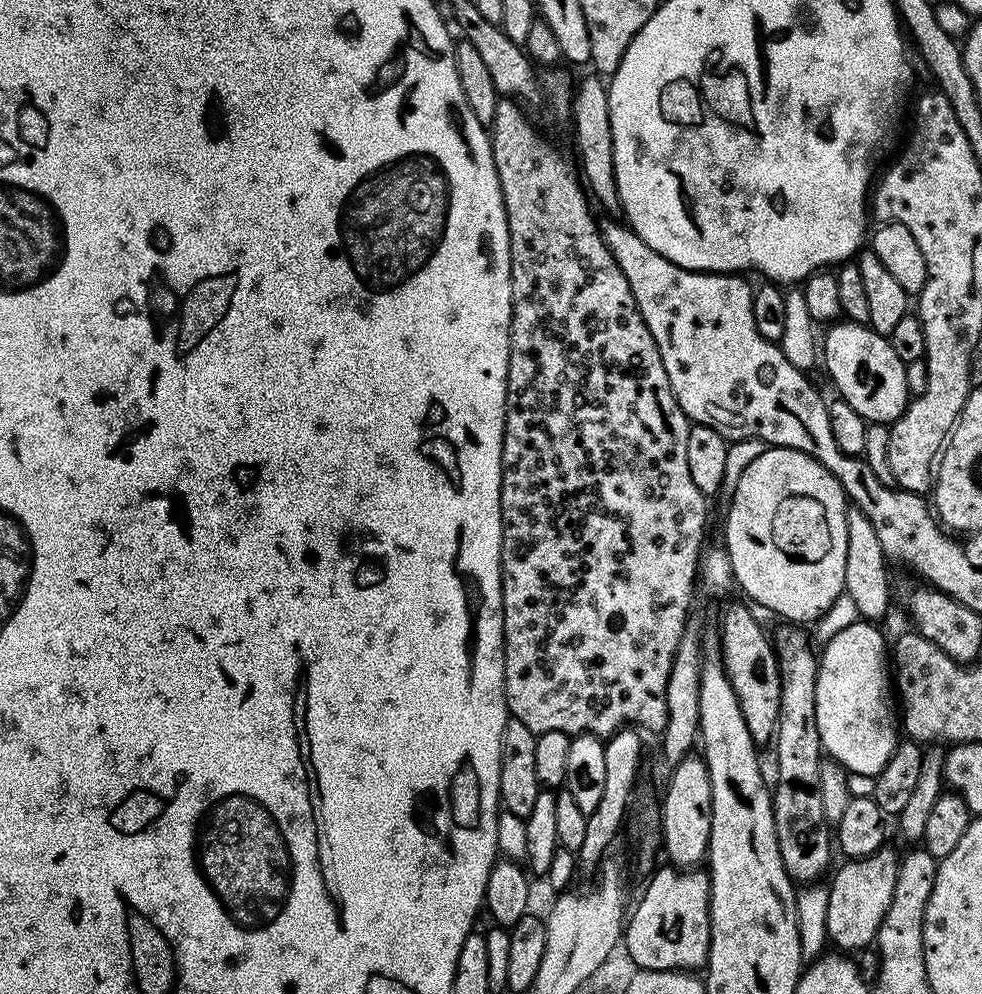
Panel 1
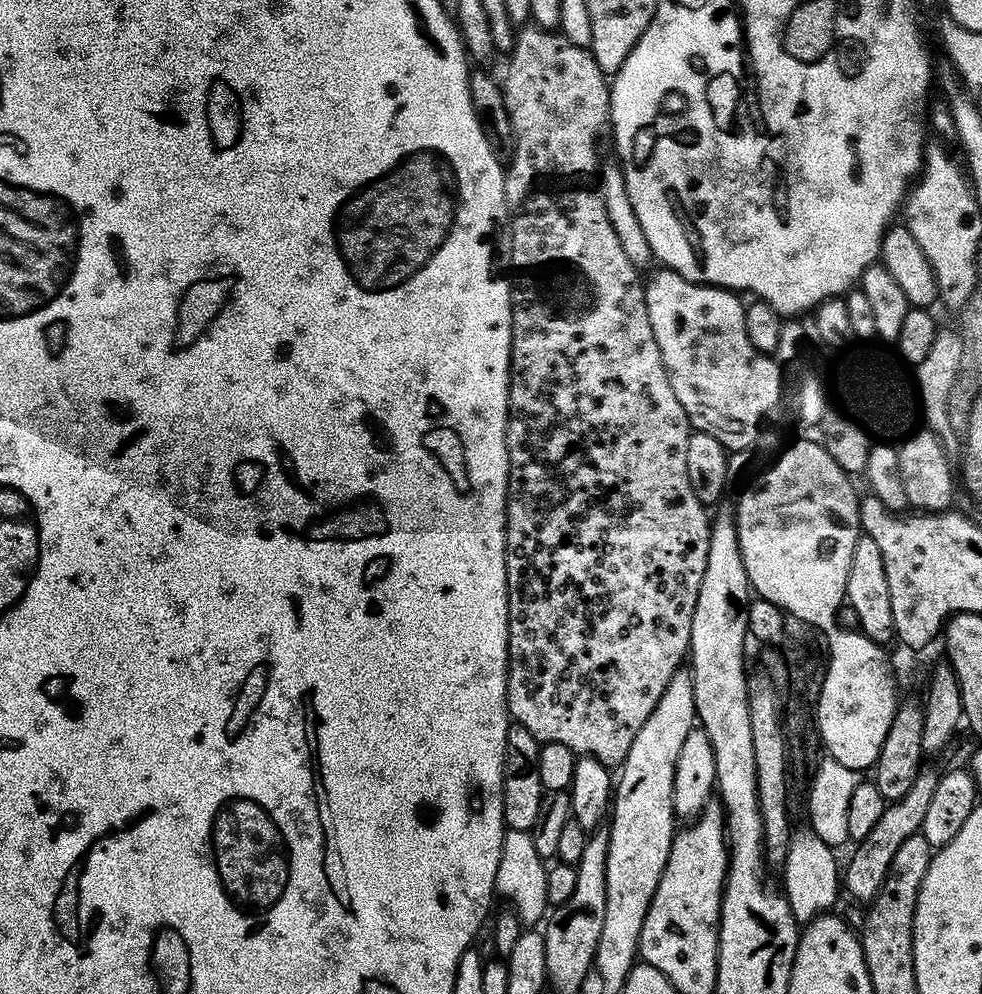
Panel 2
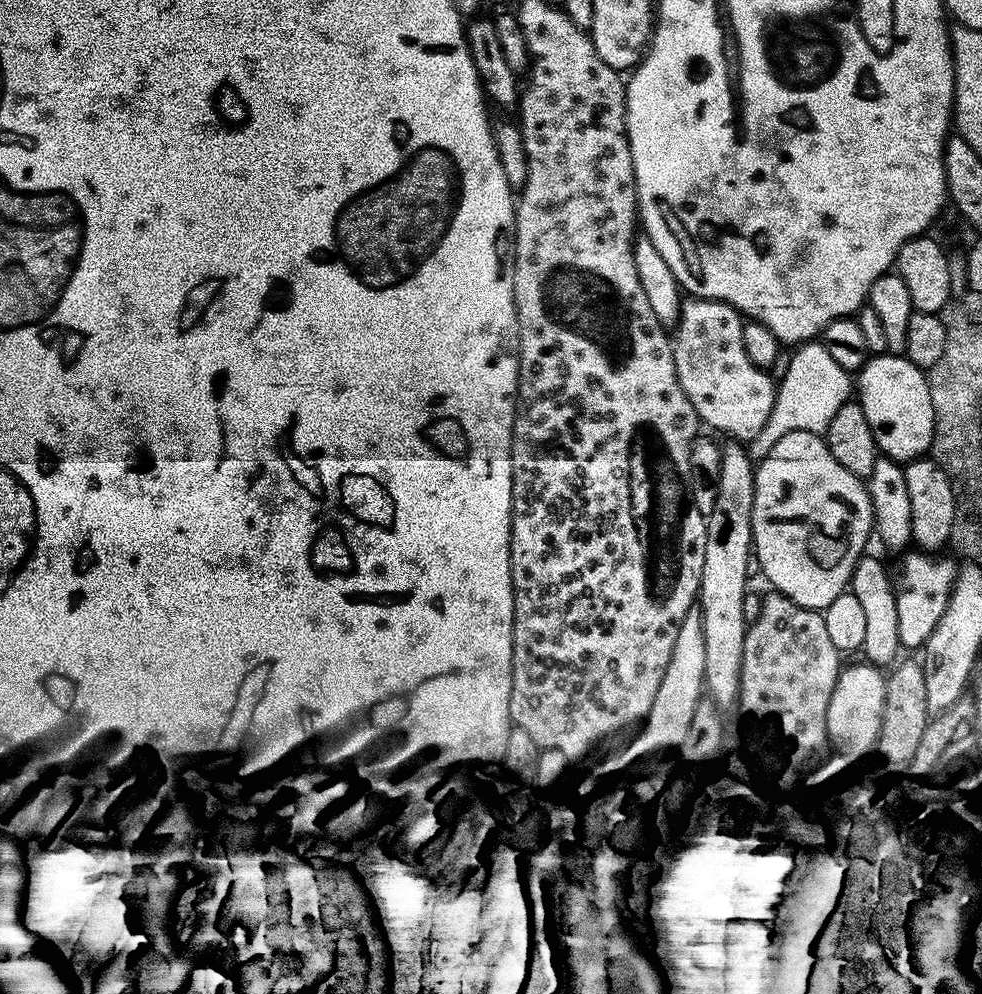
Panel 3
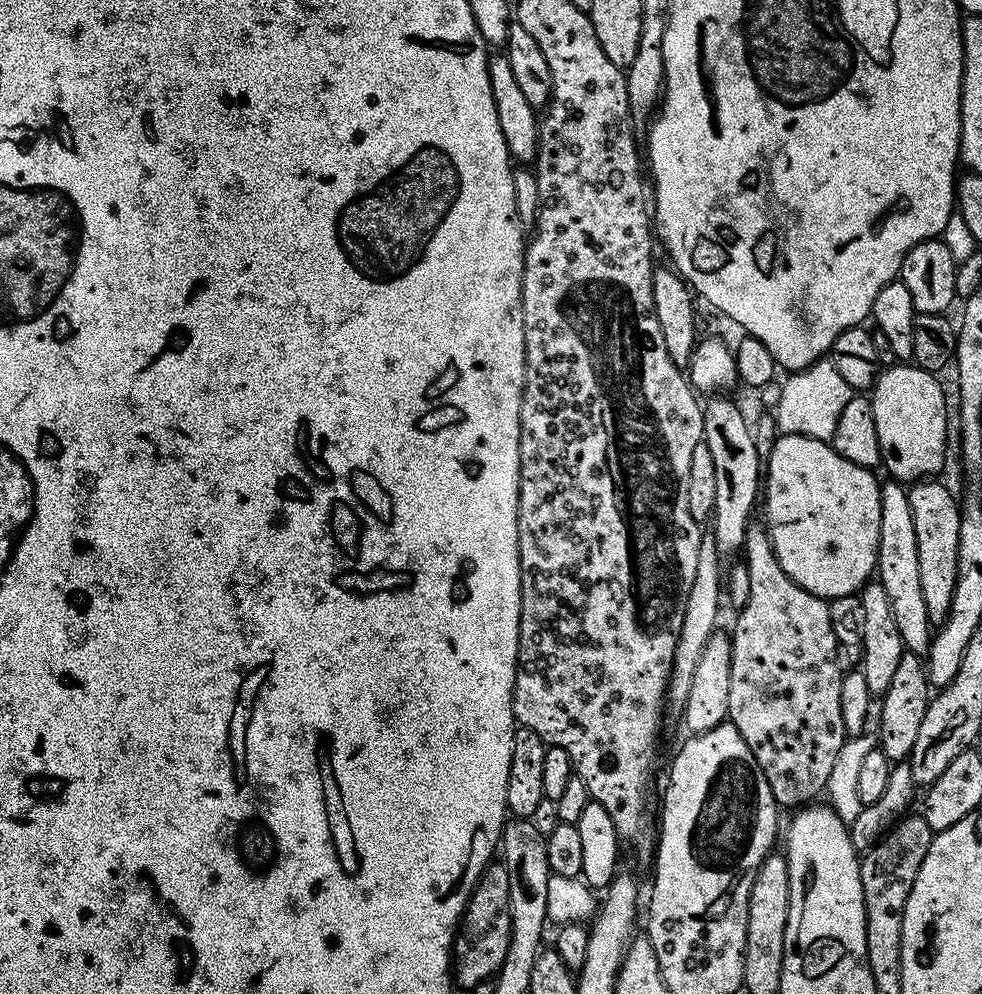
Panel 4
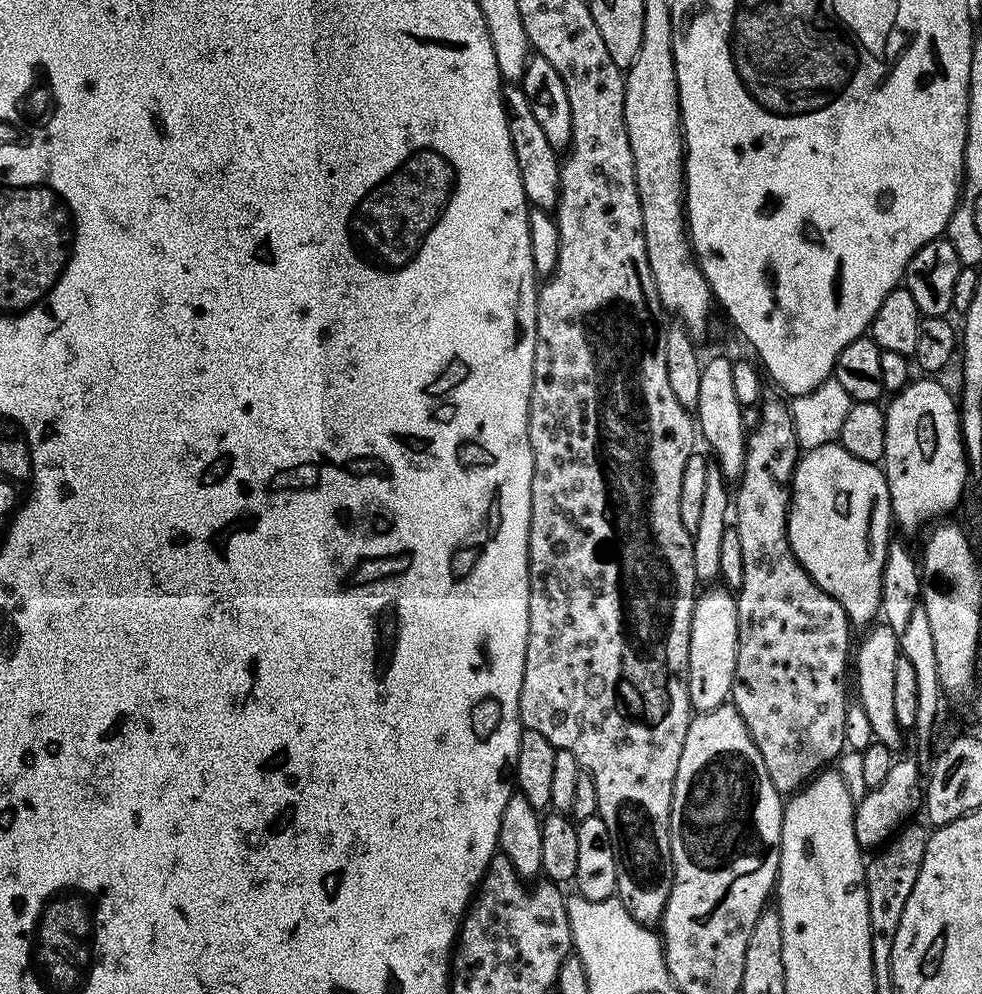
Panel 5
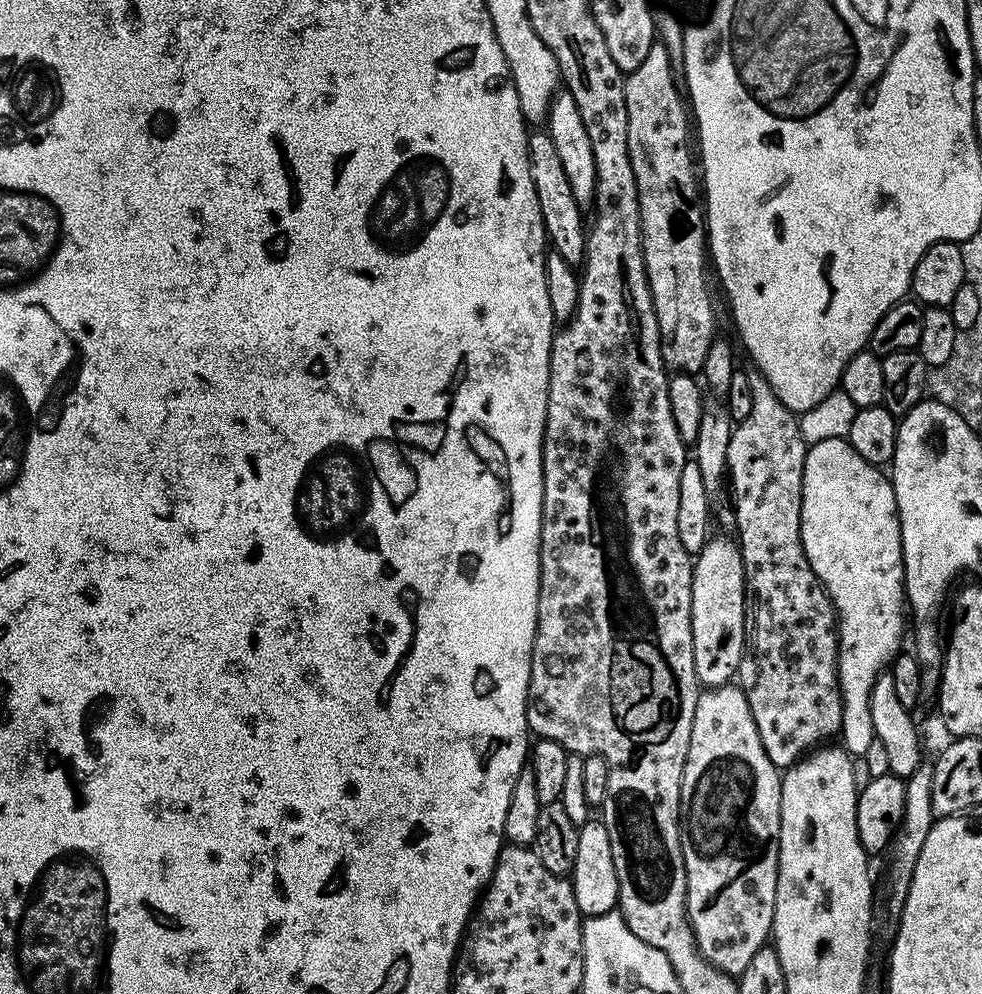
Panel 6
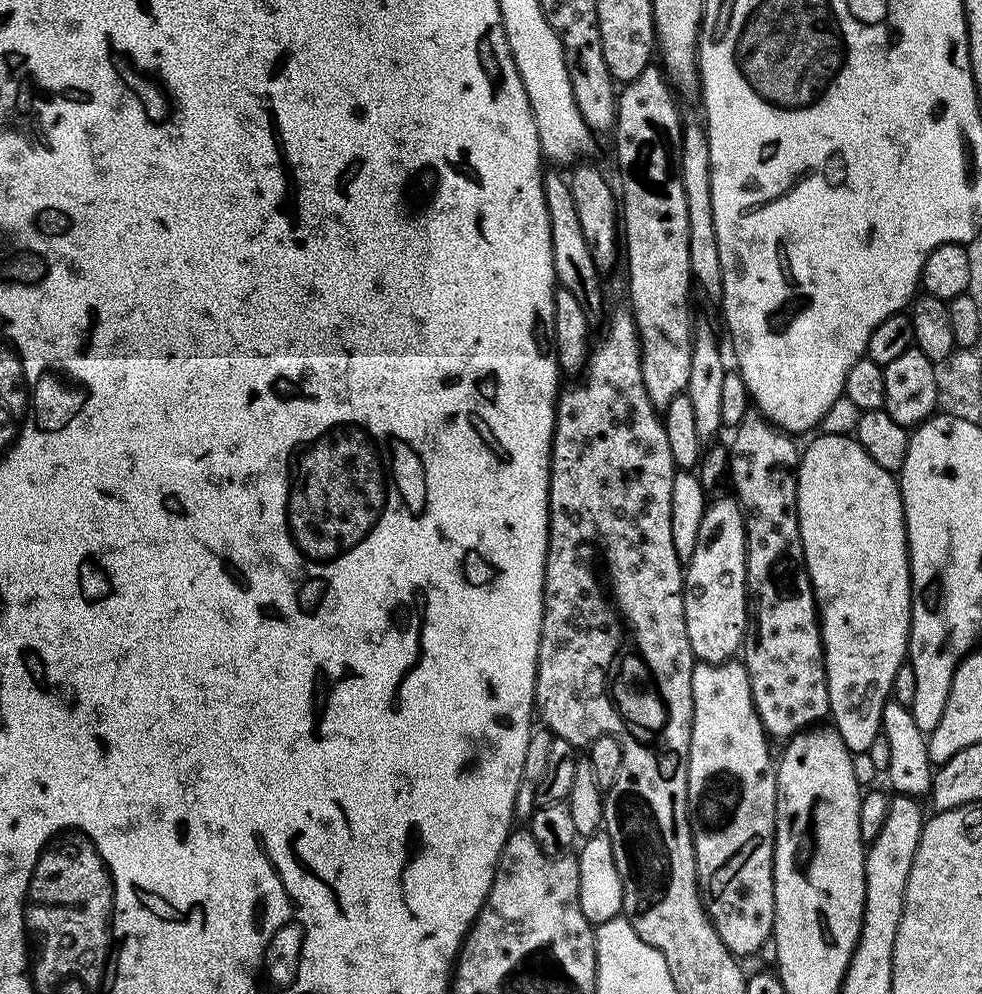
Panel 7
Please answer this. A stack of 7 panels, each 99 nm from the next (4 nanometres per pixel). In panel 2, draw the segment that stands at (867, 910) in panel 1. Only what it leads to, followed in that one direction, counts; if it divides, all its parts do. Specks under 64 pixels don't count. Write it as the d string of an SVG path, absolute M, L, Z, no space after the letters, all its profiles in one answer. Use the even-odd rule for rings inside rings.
M921 767L918 778L914 778L914 786L902 794L902 798L891 801L882 810L882 818L878 818L878 823L866 838L862 838L853 848L852 857L842 868L842 888L845 893L849 892L856 900L870 902L878 893L886 874L890 870L890 862L894 862L894 853L898 851L898 846L906 842L906 838L917 835L922 826L922 818L926 818L926 810L930 806L930 801L934 798L934 789L938 787L940 772L937 769Z

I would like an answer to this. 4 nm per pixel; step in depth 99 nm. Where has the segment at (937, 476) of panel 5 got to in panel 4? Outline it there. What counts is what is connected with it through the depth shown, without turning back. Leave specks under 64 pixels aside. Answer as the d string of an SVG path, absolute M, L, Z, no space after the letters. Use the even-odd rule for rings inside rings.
M897 362L881 371L876 385L870 390L883 471L888 471L889 477L901 482L932 478L943 470L945 449L950 440L948 439L948 400L944 397L943 386L936 380L939 379L933 373L922 370L911 362Z

